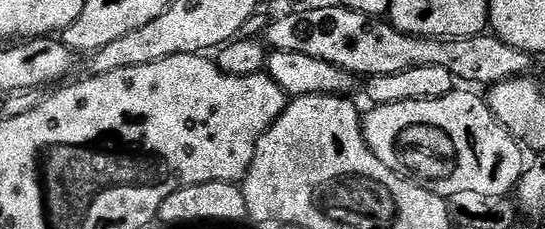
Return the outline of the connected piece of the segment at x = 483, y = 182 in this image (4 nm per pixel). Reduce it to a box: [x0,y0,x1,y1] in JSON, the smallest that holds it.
[362,88,525,199]

